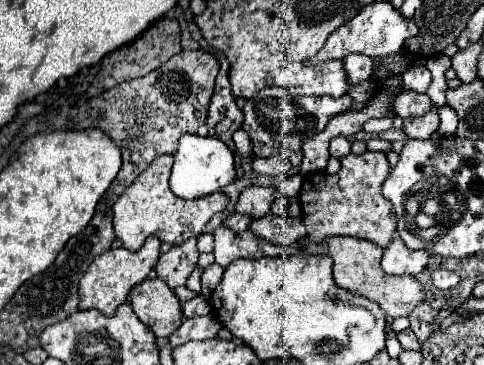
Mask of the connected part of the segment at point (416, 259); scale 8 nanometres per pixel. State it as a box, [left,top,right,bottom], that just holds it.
[381,238,429,276]

